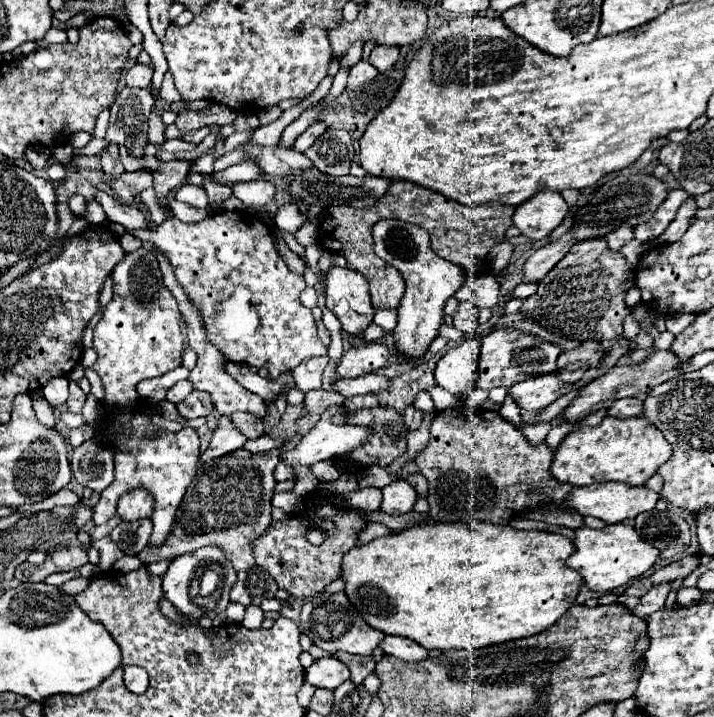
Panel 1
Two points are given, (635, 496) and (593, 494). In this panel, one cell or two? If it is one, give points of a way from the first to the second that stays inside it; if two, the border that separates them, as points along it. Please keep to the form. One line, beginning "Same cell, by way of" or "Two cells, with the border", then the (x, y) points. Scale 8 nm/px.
Same cell, by way of (614, 498)

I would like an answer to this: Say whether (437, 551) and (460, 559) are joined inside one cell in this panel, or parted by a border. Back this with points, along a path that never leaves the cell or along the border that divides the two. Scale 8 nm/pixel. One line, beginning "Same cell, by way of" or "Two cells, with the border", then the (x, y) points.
Same cell, by way of (449, 558)

